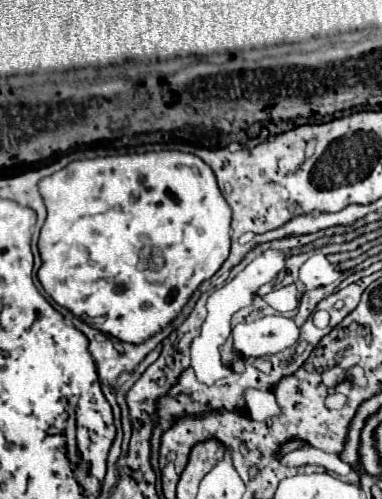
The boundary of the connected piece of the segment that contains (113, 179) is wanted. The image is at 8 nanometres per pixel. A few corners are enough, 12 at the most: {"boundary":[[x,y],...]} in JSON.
{"boundary":[[193,153],[39,181],[37,279],[141,343],[229,255]]}

